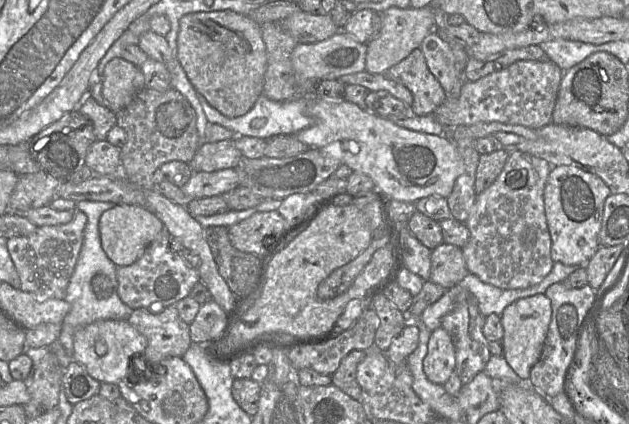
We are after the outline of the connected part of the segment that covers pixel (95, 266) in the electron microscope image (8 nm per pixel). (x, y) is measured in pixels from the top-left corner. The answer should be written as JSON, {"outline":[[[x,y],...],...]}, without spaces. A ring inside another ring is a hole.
{"outline":[[[76,202],[76,210],[80,210],[87,216],[83,244],[65,295],[65,300],[70,304],[70,311],[63,320],[58,340],[48,347],[57,356],[64,370],[70,362],[74,361],[73,337],[79,328],[100,320],[127,320],[133,310],[123,303],[118,295],[117,266],[109,259],[101,245],[100,217],[115,205],[113,202]]]}

